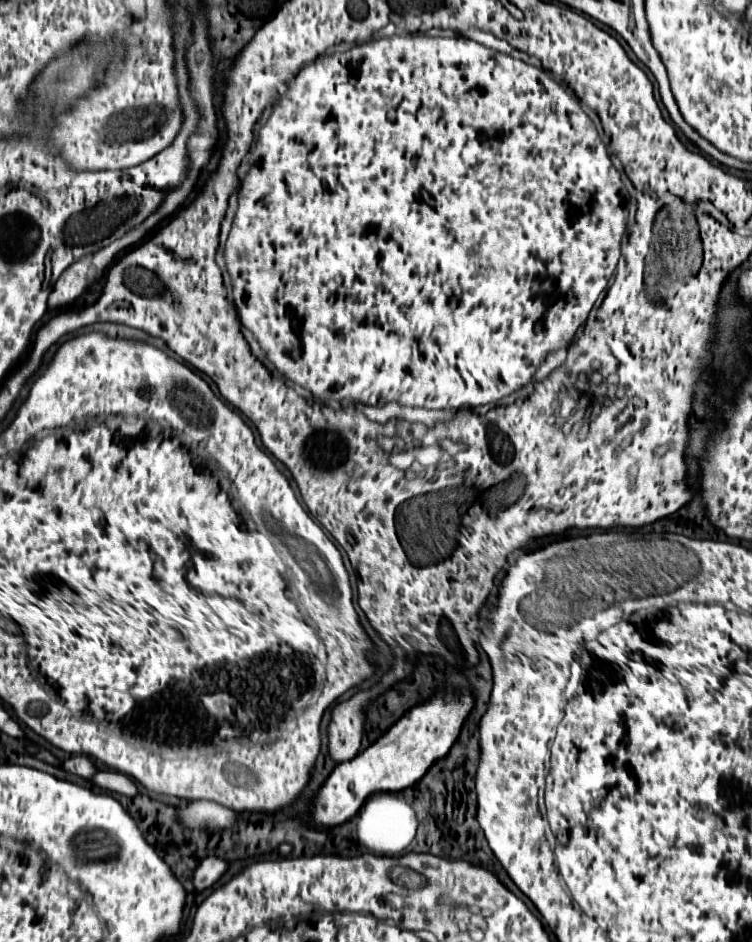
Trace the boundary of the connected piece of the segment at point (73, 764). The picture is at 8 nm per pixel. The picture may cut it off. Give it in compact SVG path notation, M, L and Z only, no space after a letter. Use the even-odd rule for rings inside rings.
M76 755L63 761L61 767L67 771L67 773L73 773L73 775L79 775L83 779L91 779L95 775L95 767L93 763L85 757L85 755Z

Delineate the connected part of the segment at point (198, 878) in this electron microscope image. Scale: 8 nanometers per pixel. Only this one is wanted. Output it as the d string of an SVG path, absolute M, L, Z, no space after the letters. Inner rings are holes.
M205 857L193 877L193 885L197 891L203 891L207 887L211 887L213 883L217 883L221 879L221 875L227 871L229 863L221 857Z

